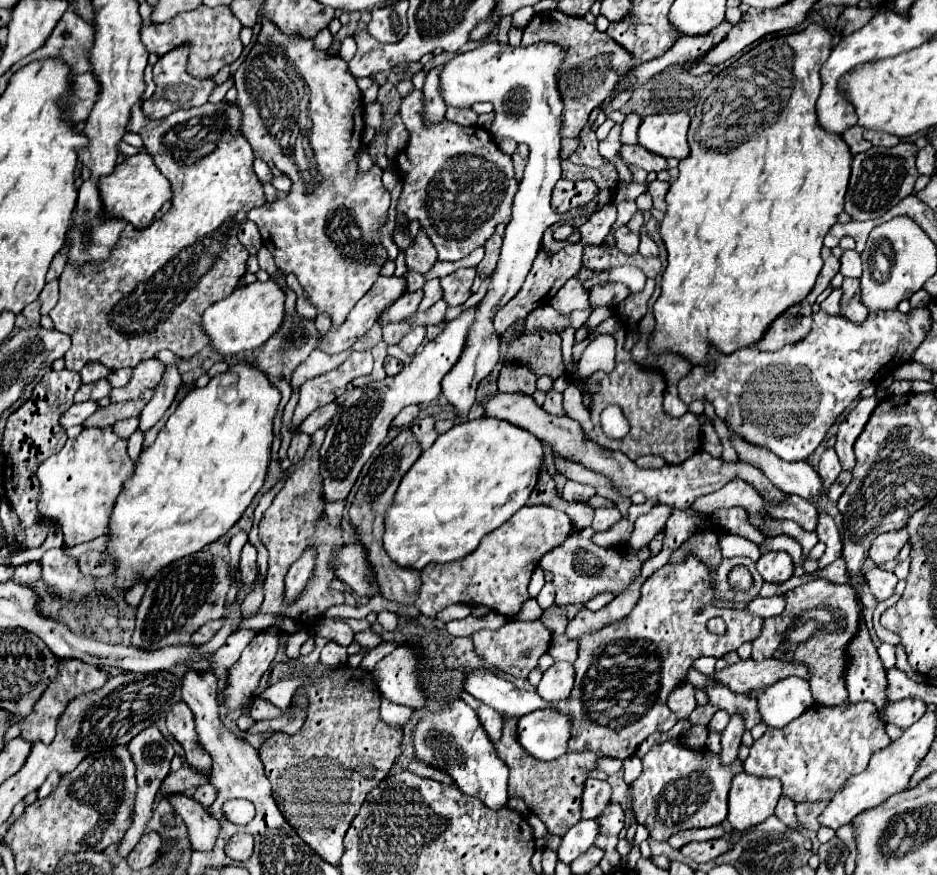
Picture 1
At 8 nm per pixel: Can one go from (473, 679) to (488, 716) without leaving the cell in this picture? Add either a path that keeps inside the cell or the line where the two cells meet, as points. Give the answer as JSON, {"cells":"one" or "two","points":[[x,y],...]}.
{"cells":"two","points":[[466,691],[476,700],[488,704],[489,707],[504,715]]}

